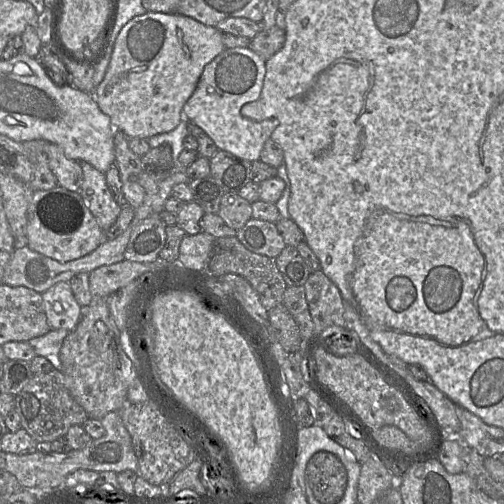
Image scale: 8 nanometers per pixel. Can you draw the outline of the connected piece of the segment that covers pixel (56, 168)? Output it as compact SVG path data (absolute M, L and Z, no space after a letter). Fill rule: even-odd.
M50 143L48 164L57 178L58 186L69 191L79 192L83 183L83 171L80 162L69 159L61 147Z

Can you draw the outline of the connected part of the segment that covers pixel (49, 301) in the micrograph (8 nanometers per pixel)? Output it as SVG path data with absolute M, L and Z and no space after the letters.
M58 282L42 294L44 311L51 329L72 331L82 317L69 282Z

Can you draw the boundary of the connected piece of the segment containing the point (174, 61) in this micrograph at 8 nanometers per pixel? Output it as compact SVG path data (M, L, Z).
M148 12L132 18L120 31L113 48L110 63L102 82L95 88L93 95L103 113L109 116L115 130L124 132L130 138L148 139L152 136L174 130L184 118L183 107L196 89L204 67L226 49L223 43L223 33L214 26L203 23L181 14L166 14Z

